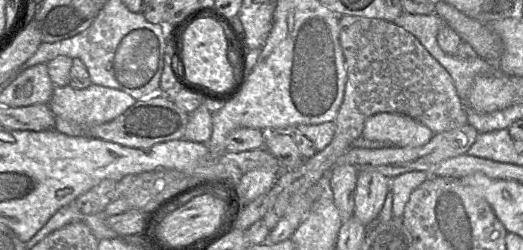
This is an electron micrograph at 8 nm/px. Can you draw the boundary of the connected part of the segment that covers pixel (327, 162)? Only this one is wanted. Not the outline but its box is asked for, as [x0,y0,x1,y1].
[262,16,468,231]

